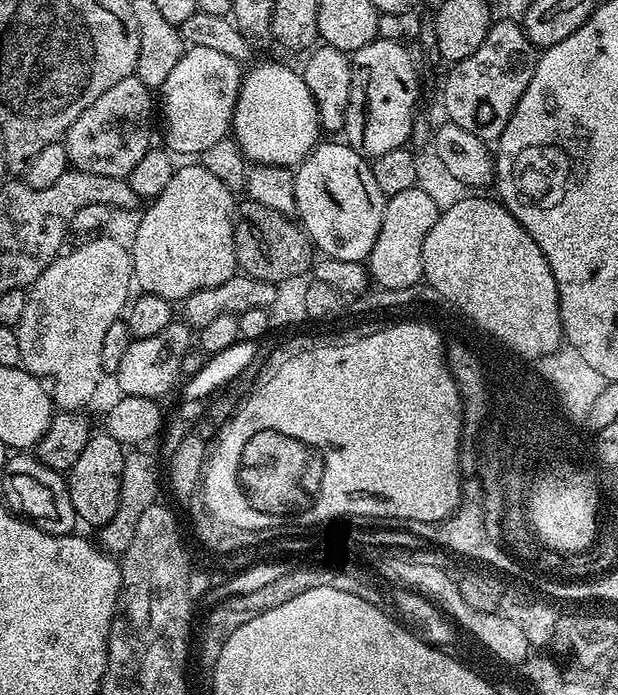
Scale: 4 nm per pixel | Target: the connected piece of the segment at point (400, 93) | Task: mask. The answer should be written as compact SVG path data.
M383 38L374 39L351 53L350 59L350 106L346 110L343 131L346 143L365 158L405 147L412 139L412 123L418 112L416 95L420 92L420 80L416 77L417 61L412 60L404 44Z

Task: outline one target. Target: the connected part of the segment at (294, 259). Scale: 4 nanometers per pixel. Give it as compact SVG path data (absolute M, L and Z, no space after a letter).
M244 198L234 208L234 250L239 271L246 276L264 280L267 284L283 285L283 280L292 280L304 271L309 271L313 263L313 245L303 227L295 219L262 206L262 202Z

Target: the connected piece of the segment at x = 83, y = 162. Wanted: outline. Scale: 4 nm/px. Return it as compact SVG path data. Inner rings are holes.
M134 74L106 90L75 119L64 135L71 167L84 173L125 179L151 149L152 104L154 108L151 91Z

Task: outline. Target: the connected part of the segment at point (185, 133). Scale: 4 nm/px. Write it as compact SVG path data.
M190 46L166 82L163 83L158 96L162 106L162 138L165 149L178 154L201 155L210 146L227 137L231 129L234 106L240 93L243 71L239 61L207 49L206 46Z

